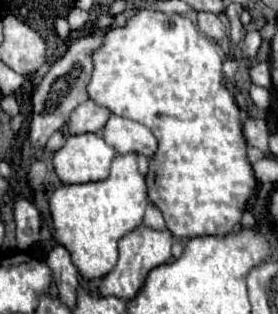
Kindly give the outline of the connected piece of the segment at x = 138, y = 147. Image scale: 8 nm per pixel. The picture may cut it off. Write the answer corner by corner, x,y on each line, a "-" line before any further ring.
111,115
103,127
103,139
107,145
115,147
117,153
143,153
151,157
157,149
155,135
145,127
131,119

